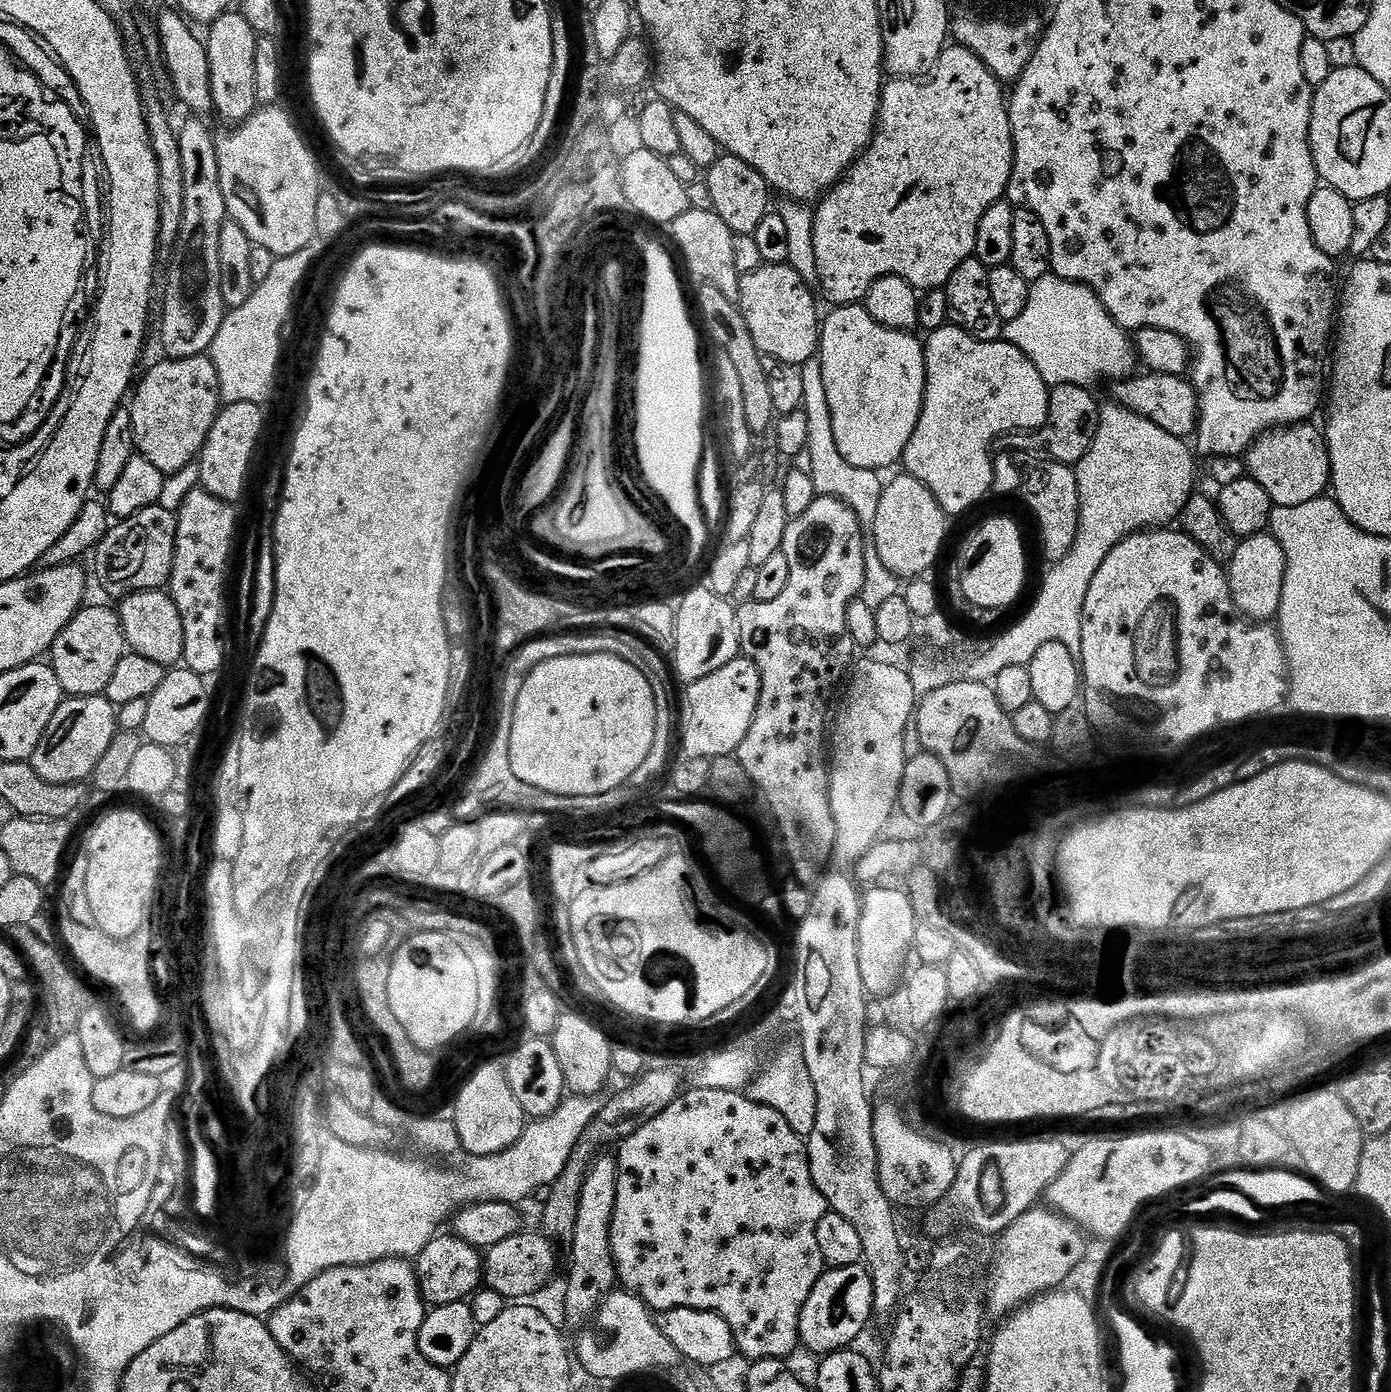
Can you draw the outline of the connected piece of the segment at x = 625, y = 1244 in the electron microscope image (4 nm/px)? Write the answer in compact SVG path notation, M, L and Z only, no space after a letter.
M695 1087L694 1092L685 1091L677 1096L675 1102L666 1110L662 1110L658 1115L645 1119L644 1124L637 1132L632 1132L624 1140L624 1145L621 1146L620 1152L616 1156L616 1165L618 1166L618 1198L614 1206L614 1214L612 1215L612 1257L616 1263L616 1275L619 1283L625 1289L631 1290L635 1295L639 1296L649 1309L655 1310L657 1313L670 1312L675 1308L693 1308L694 1310L702 1310L703 1312L716 1312L722 1318L726 1318L726 1322L730 1326L730 1330L736 1339L737 1353L742 1357L745 1356L745 1361L765 1360L766 1358L774 1358L775 1360L784 1360L788 1358L795 1348L800 1344L800 1315L806 1306L806 1298L810 1298L810 1290L814 1290L814 1286L818 1282L818 1278L824 1275L826 1265L822 1258L822 1250L818 1250L818 1222L826 1213L829 1212L828 1203L824 1200L824 1195L818 1190L818 1186L814 1186L814 1178L810 1174L810 1162L808 1161L808 1149L805 1141L790 1128L786 1118L782 1116L776 1109L772 1109L768 1105L760 1104L754 1101L741 1092L730 1092L728 1090L704 1089Z

